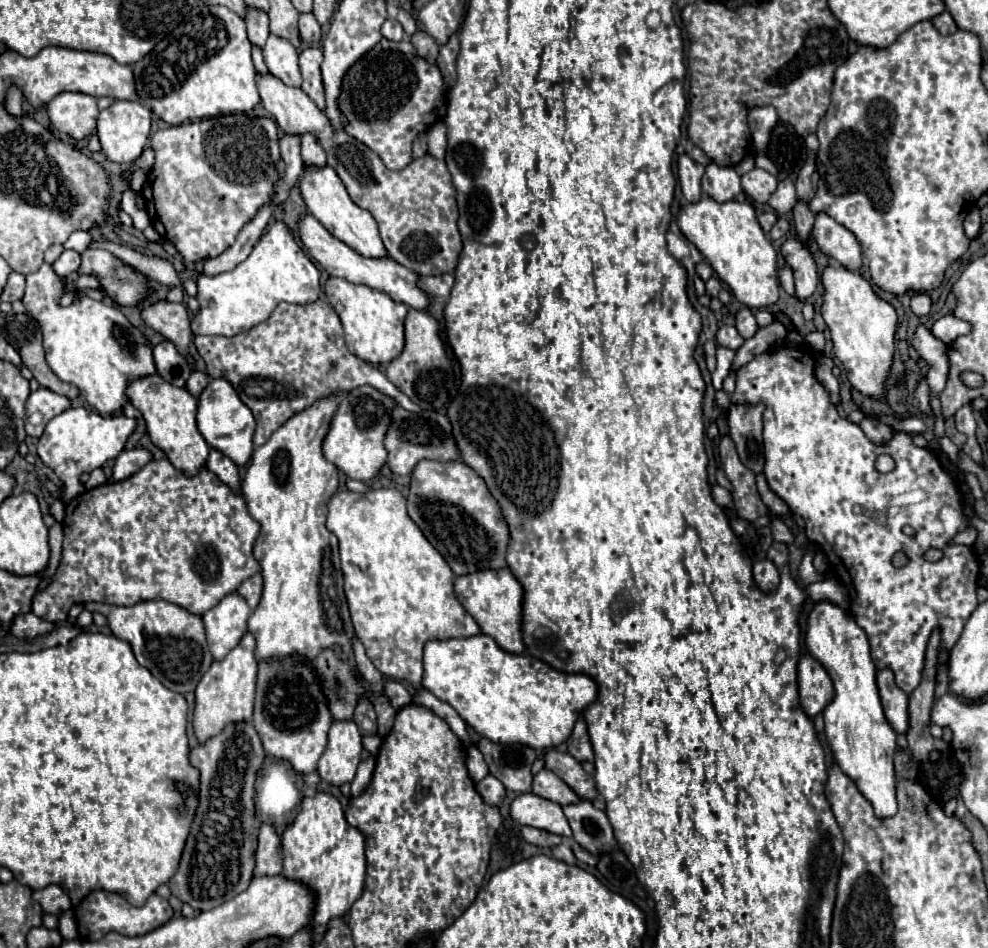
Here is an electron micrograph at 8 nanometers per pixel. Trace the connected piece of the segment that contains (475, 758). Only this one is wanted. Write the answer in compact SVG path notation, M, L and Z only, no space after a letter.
M470 746L468 748L468 760L466 760L466 768L468 768L468 774L474 782L480 782L488 776L488 766L480 754L480 750L476 746Z

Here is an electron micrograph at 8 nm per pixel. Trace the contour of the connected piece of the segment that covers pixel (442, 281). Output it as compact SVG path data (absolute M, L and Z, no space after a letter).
M440 274L440 276L424 276L420 278L418 286L434 298L448 298L454 286L454 274Z

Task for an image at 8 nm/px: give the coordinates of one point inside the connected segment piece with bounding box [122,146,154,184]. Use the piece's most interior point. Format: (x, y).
(146, 161)

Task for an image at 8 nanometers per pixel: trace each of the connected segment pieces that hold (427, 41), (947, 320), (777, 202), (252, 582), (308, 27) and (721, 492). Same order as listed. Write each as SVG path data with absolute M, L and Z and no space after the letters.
M416 30L410 40L414 42L414 48L418 50L418 54L422 54L422 58L426 58L428 62L436 62L436 56L438 56L438 50L440 46L436 44L436 40L424 32L424 30Z
M944 316L936 320L936 324L932 326L932 334L944 344L952 344L958 336L964 336L970 332L972 332L972 324L968 324L966 320L958 320L954 316Z
M790 178L780 180L780 182L778 182L778 188L776 188L776 192L770 196L768 204L770 204L770 206L776 210L776 212L784 214L784 212L790 212L790 210L792 210L794 202L796 202L796 190L794 190L794 182L792 182Z
M254 574L248 580L244 580L238 588L238 594L242 594L246 598L248 606L254 610L260 602L260 596L262 596L262 574Z
M312 12L300 14L298 28L300 28L300 36L302 36L304 42L308 42L308 44L318 44L318 42L320 42L320 38L322 38L322 28L320 28L320 24L316 22L316 18L312 16Z
M718 484L712 488L712 498L716 500L718 506L732 506L732 496L730 496L730 492L724 490L724 488L718 486Z

